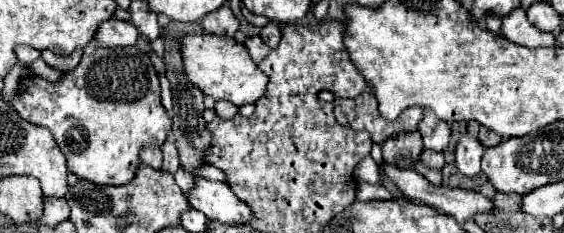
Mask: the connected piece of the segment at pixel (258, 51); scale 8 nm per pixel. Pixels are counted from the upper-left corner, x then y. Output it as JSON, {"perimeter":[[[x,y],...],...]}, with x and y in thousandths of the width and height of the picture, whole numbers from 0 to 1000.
{"perimeter":[[[440,159],[433,176],[433,193],[436,193],[436,210],[440,210],[440,227],[443,227],[443,245],[447,245],[450,270],[465,262],[465,245],[472,245],[472,227],[479,227],[479,210],[465,185],[461,159]]]}

